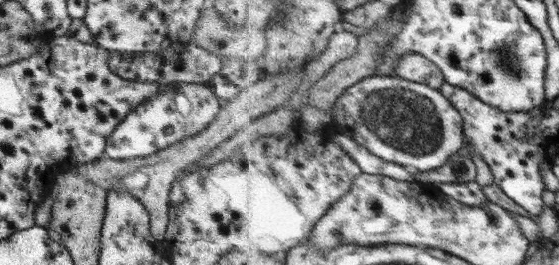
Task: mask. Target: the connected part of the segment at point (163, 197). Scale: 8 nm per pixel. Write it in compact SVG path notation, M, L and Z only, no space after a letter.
M304 71L298 74L282 73L282 76L272 80L262 78L254 88L247 85L233 99L219 105L219 111L214 120L194 136L185 137L182 141L163 150L152 151L147 157L131 159L100 157L94 161L72 165L67 173L83 176L105 191L111 188L131 194L148 213L149 233L160 242L165 237L170 186L174 183L176 176L179 176L186 166L202 159L220 143L231 146L245 132L254 132L266 120L277 118L277 109L287 104L292 98L292 93L296 92L300 84L304 82L304 78L306 78Z

